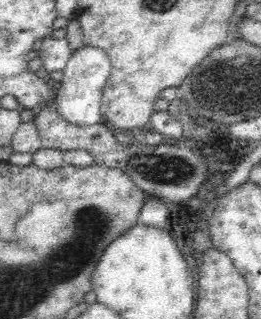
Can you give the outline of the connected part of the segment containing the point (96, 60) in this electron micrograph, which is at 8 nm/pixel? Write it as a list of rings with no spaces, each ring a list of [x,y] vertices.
[[[83,45],[82,48],[73,52],[63,72],[58,98],[54,98],[53,103],[56,112],[60,113],[64,121],[72,126],[92,126],[103,122],[100,112],[102,90],[110,76],[110,63],[104,50]]]

